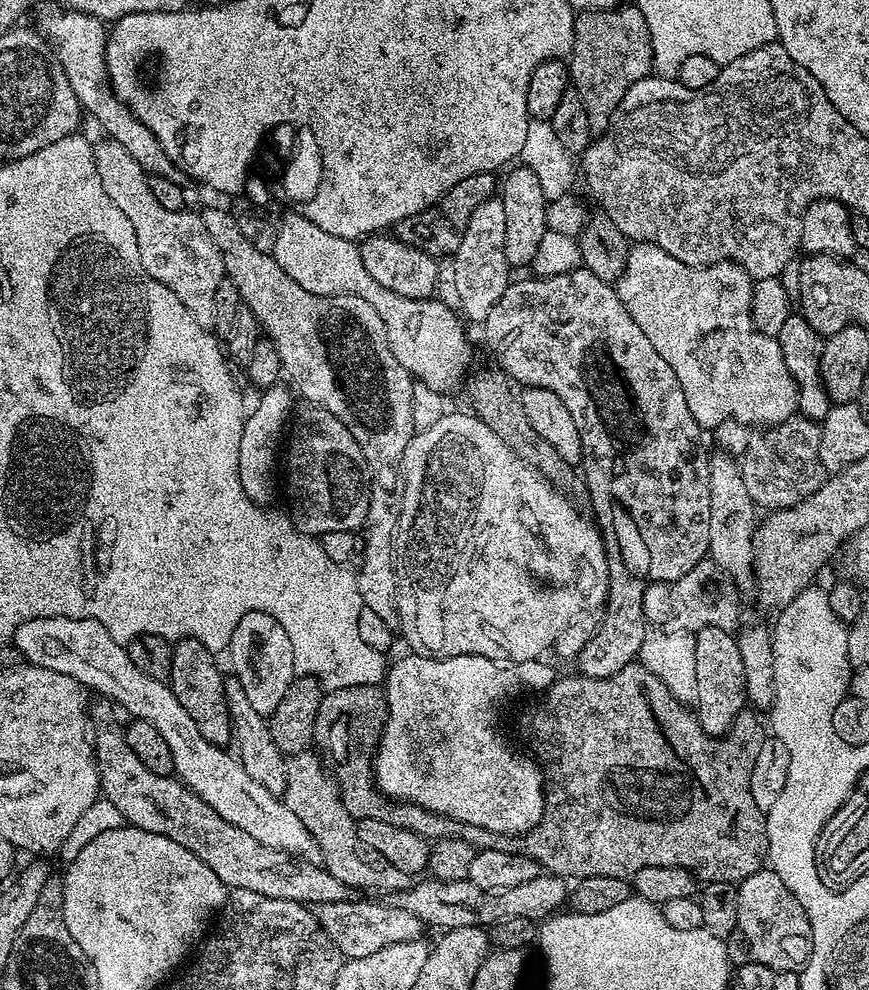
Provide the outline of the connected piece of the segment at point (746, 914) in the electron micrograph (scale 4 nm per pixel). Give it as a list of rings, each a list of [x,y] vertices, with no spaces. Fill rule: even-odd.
[[[771,867],[750,874],[750,878],[739,881],[738,926],[727,937],[728,958],[733,965],[758,962],[773,972],[799,973],[808,967],[812,956],[812,917],[806,914],[802,902],[778,878]]]

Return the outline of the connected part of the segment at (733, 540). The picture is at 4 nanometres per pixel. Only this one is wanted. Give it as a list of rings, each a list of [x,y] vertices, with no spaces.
[[[713,455],[708,461],[710,466],[710,546],[708,547],[708,556],[729,581],[740,585],[746,583],[747,580],[749,583],[753,579],[755,548],[752,545],[752,539],[758,523],[758,515],[756,516],[758,505],[752,501],[750,494],[746,491],[739,463],[731,455],[717,455]]]

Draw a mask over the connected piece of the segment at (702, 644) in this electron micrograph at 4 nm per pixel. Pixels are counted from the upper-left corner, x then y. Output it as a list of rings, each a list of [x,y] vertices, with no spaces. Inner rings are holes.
[[[704,627],[695,633],[695,644],[697,696],[694,711],[702,730],[719,738],[732,727],[736,715],[745,711],[749,703],[740,643],[729,631]]]

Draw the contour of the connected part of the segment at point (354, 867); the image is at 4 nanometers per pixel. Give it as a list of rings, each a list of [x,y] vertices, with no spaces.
[[[315,751],[300,752],[288,760],[288,781],[282,799],[286,806],[290,806],[290,810],[294,810],[294,814],[298,814],[302,826],[310,830],[322,856],[324,852],[323,867],[334,874],[338,882],[352,890],[384,888],[387,884],[397,884],[395,887],[400,890],[409,887],[409,876],[400,872],[398,866],[390,866],[381,860],[378,850],[367,848],[360,841],[356,833],[356,820],[348,812],[347,804],[342,802],[335,779],[326,771],[321,757]]]

